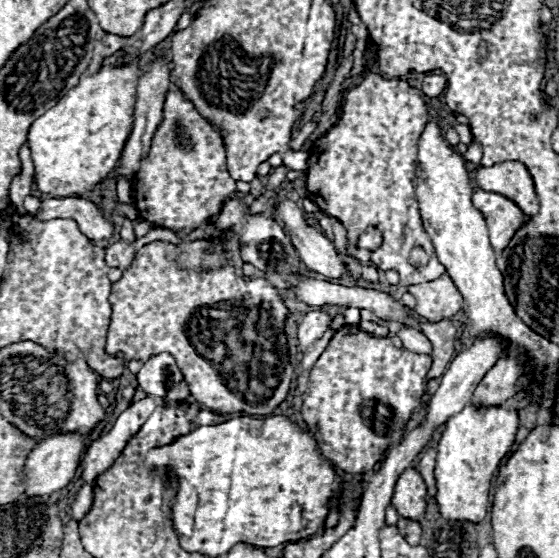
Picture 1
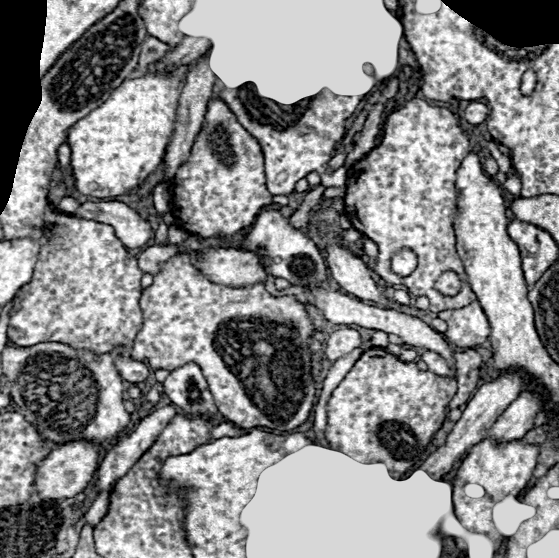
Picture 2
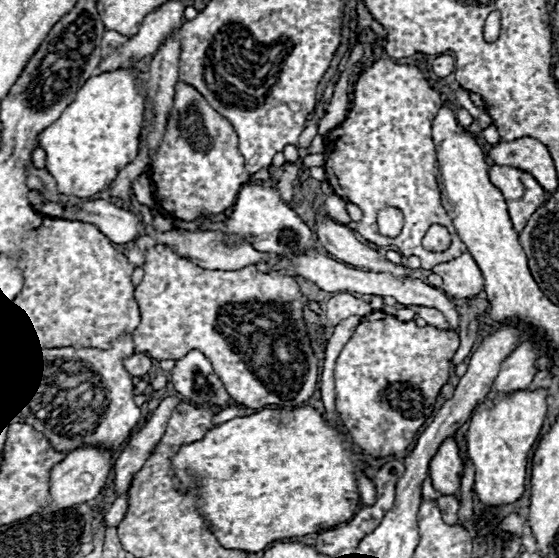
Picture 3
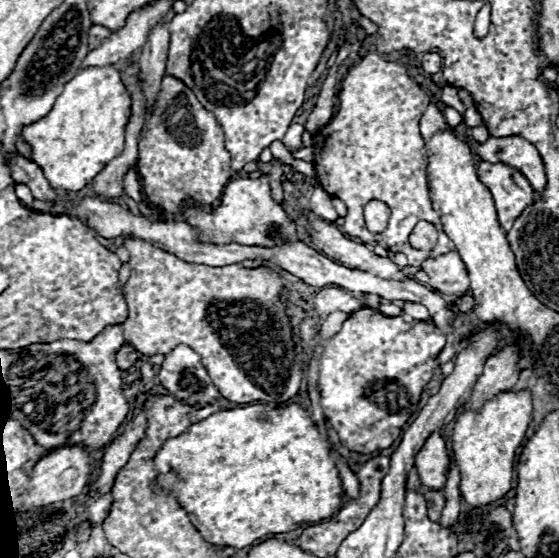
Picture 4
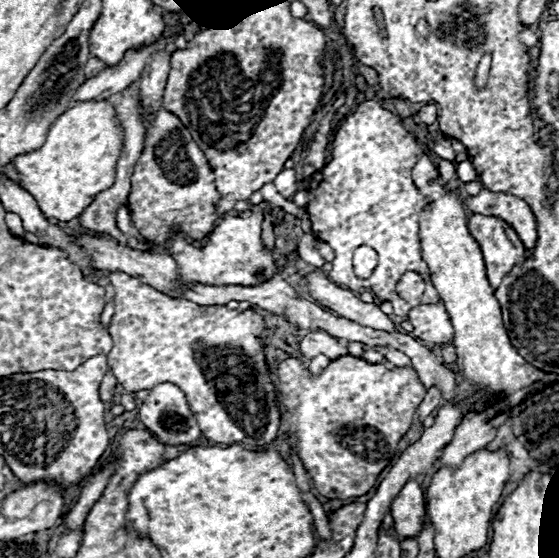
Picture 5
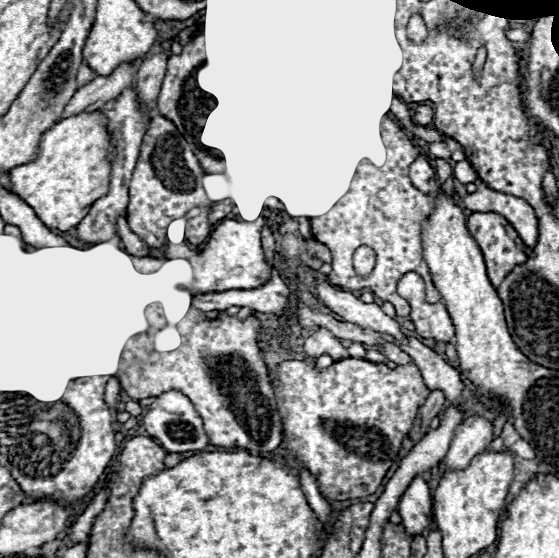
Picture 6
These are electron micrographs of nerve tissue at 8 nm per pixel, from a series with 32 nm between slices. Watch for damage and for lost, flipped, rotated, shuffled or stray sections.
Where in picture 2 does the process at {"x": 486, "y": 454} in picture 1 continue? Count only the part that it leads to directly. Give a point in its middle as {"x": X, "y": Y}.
{"x": 493, "y": 478}

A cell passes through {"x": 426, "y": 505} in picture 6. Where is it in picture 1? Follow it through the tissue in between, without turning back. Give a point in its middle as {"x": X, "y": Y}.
{"x": 410, "y": 493}

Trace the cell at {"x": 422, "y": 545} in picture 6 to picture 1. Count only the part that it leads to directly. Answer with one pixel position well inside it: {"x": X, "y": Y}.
{"x": 412, "y": 529}

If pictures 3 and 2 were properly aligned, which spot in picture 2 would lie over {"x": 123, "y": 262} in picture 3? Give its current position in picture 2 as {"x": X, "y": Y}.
{"x": 134, "y": 267}

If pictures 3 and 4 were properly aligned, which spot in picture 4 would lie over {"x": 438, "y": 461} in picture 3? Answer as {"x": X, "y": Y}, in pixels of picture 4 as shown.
{"x": 424, "y": 458}

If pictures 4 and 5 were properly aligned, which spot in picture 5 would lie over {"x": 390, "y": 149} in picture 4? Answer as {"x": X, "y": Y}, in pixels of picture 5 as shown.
{"x": 381, "y": 197}

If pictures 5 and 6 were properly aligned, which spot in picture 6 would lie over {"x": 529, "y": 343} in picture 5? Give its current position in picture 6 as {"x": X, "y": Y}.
{"x": 531, "y": 340}

